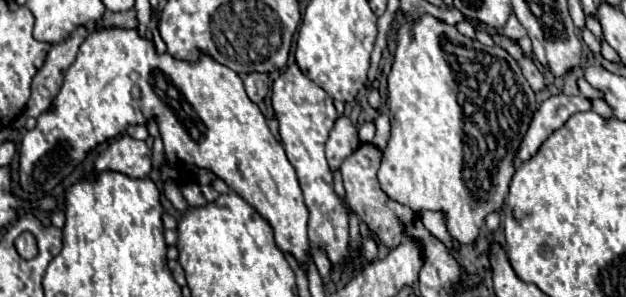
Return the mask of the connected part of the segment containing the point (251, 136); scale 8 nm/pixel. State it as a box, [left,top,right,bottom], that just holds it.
[20,29,312,273]

